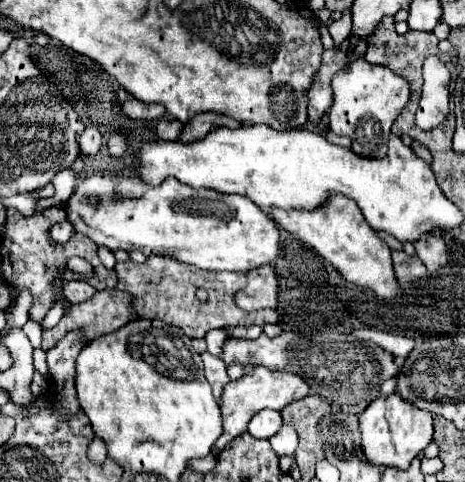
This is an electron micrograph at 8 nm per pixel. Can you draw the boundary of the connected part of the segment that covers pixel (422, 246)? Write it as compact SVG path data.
M439 232L419 236L419 240L415 242L415 254L421 258L429 272L435 272L437 268L443 268L447 264L447 248Z

